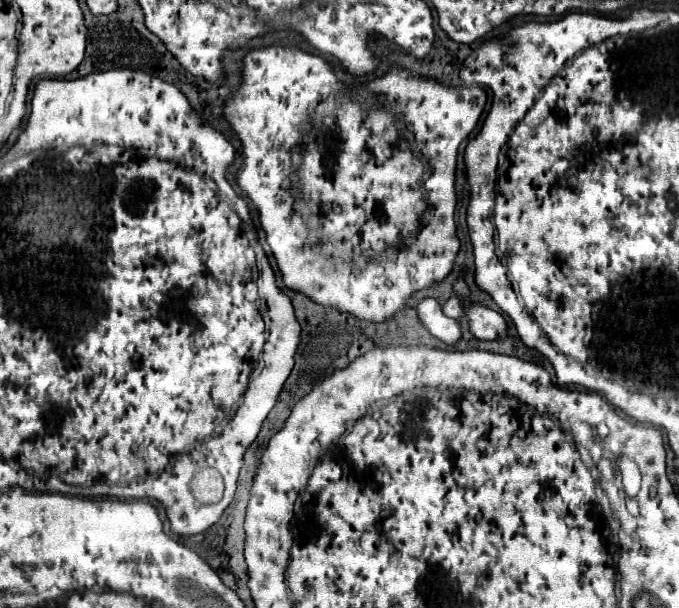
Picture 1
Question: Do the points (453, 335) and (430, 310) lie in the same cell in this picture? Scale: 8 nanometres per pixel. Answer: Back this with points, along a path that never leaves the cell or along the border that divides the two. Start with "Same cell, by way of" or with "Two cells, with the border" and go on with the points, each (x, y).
Same cell, by way of (438, 326)

